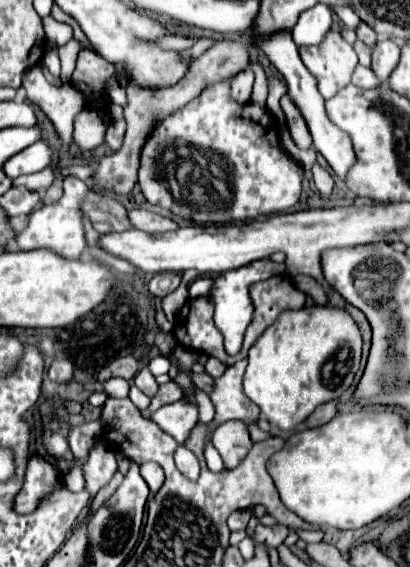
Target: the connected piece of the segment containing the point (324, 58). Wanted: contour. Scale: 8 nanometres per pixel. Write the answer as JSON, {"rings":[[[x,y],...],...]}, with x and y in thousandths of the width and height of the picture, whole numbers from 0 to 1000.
{"rings":[[[810,49],[785,78],[732,81],[727,88],[741,116],[776,138],[776,159],[795,176],[854,148],[873,99],[863,85],[829,63],[824,49]]]}

